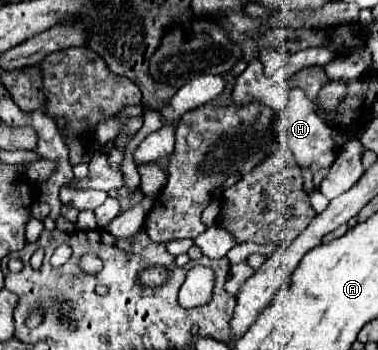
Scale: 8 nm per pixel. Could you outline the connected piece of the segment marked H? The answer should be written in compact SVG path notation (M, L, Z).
M301 90L289 92L289 106L281 114L277 114L275 130L277 130L277 142L293 152L293 156L301 168L311 168L313 172L317 172L317 170L329 168L333 164L335 150L337 150L331 140L333 130L325 122L321 122L313 102L309 102L309 98L305 98L305 94L301 94Z

